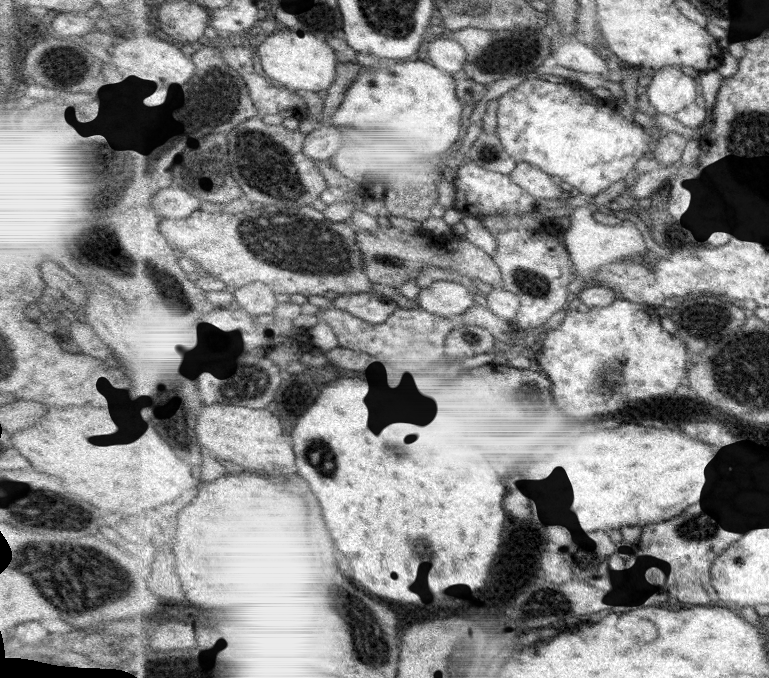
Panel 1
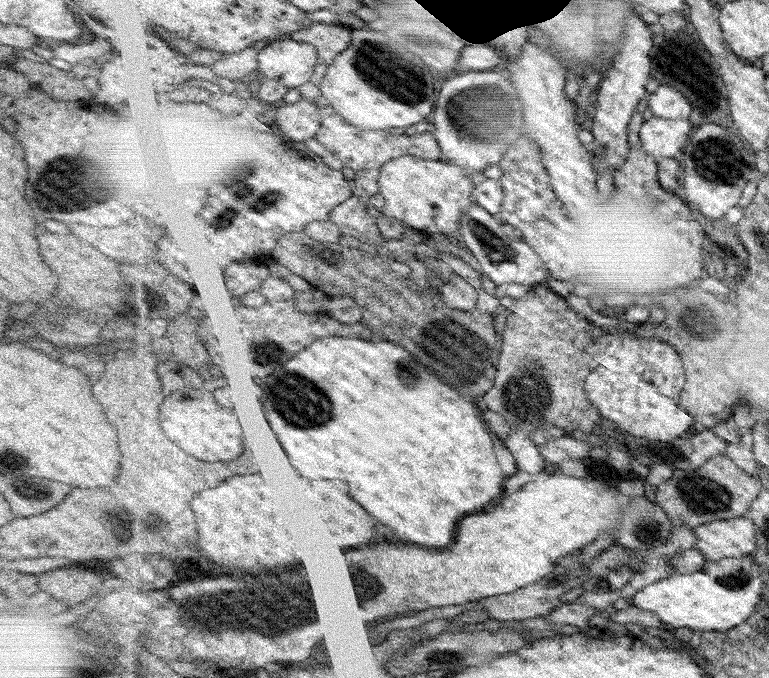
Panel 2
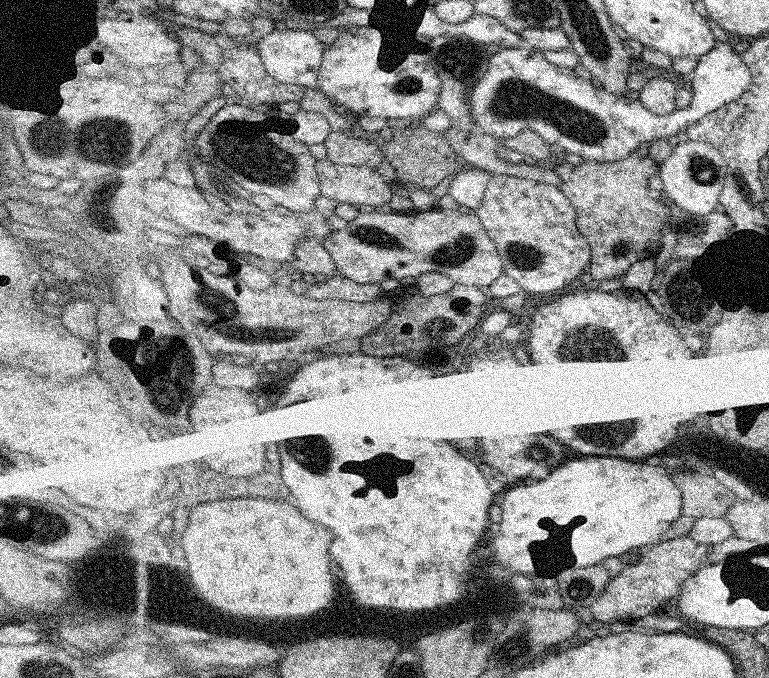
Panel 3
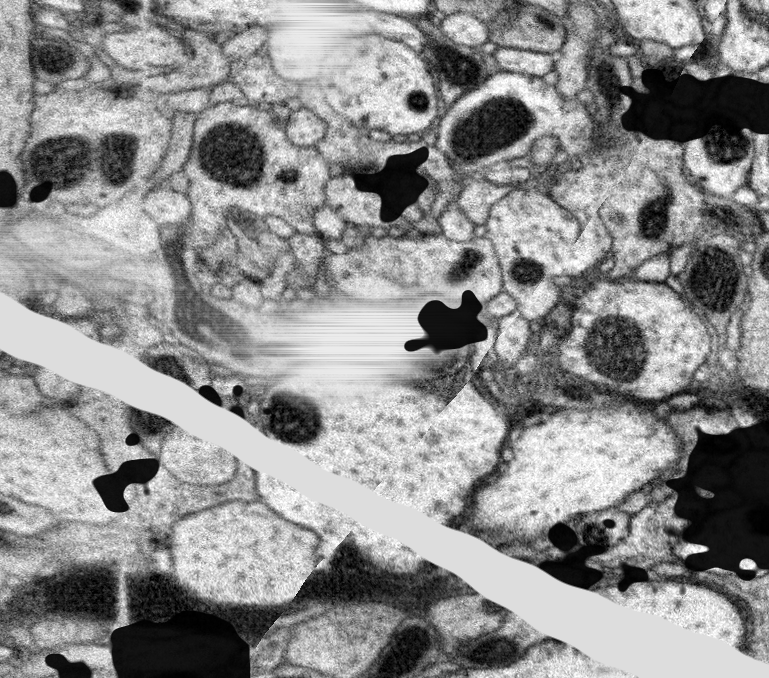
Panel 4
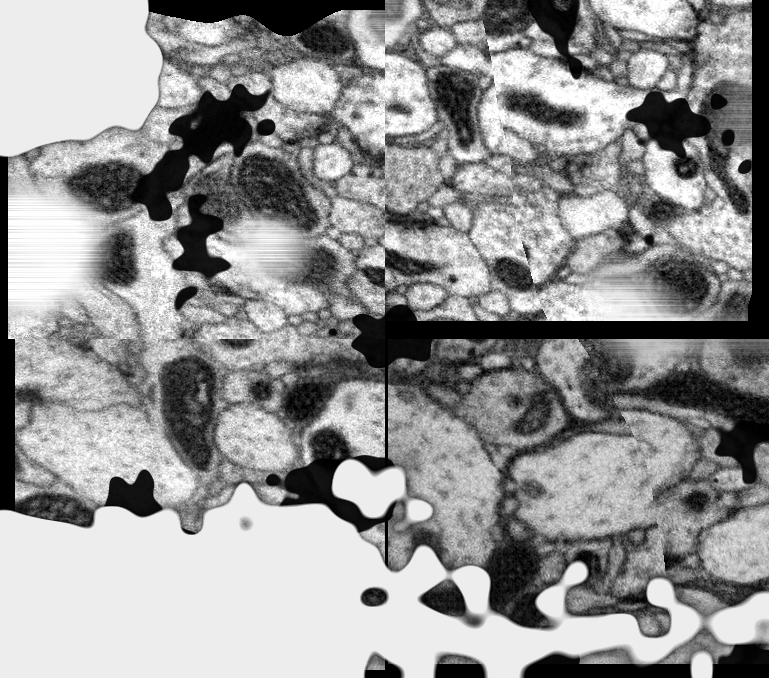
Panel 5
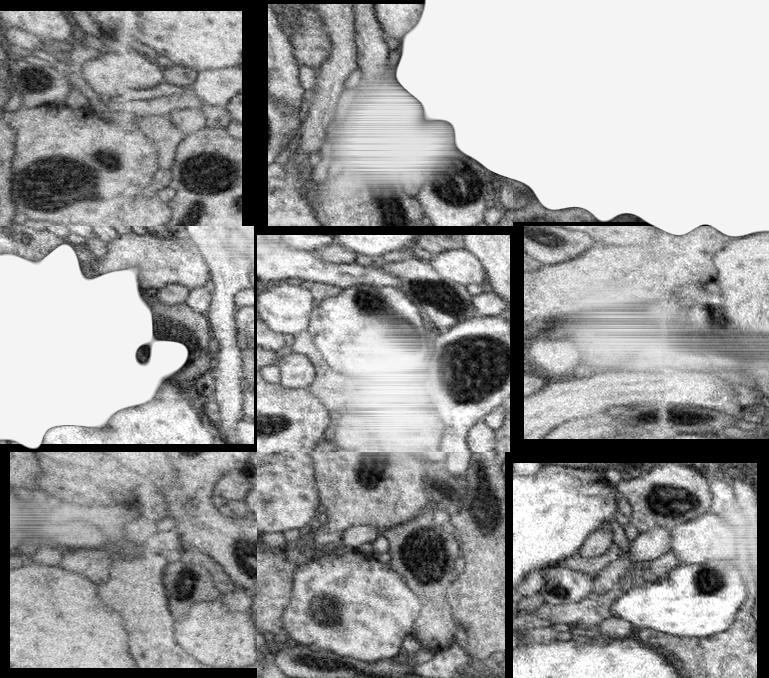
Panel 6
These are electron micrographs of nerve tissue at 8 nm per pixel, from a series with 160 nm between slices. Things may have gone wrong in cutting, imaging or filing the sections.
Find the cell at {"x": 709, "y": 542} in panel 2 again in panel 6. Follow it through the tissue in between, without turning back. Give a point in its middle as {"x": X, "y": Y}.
{"x": 709, "y": 539}

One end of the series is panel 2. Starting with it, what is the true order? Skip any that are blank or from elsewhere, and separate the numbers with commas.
2, 6, 4, 3, 5, 1

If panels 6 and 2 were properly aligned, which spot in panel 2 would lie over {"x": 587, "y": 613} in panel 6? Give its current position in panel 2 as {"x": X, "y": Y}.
{"x": 631, "y": 602}

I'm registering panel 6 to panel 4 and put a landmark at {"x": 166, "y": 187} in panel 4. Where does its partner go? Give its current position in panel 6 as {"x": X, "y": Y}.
{"x": 151, "y": 203}

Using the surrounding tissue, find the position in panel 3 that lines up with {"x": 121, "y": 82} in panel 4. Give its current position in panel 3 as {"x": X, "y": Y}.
{"x": 115, "y": 72}

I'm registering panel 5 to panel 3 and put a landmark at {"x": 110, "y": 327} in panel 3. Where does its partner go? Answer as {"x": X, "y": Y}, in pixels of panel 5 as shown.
{"x": 131, "y": 352}

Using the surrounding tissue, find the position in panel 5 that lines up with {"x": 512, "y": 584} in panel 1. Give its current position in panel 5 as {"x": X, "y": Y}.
{"x": 518, "y": 583}

